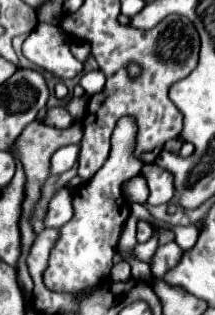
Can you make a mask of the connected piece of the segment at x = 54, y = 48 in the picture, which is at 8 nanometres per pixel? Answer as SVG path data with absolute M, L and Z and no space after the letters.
M37 25L37 29L33 29L33 33L23 43L23 55L31 63L61 79L71 79L83 69L83 63L77 61L69 51L63 29L55 25Z

